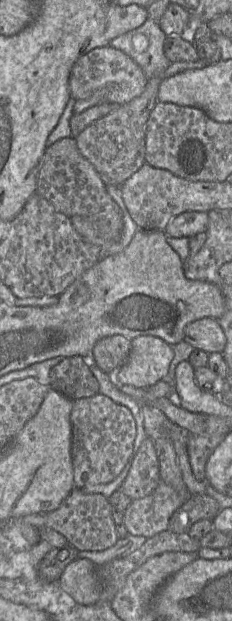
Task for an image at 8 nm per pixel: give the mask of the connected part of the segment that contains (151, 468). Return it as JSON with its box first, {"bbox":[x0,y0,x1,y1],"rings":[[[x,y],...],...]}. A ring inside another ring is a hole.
{"bbox":[120,437,160,500],"rings":[[[146,437],[132,461],[120,491],[131,500],[150,495],[160,482],[160,470],[154,441]]]}

